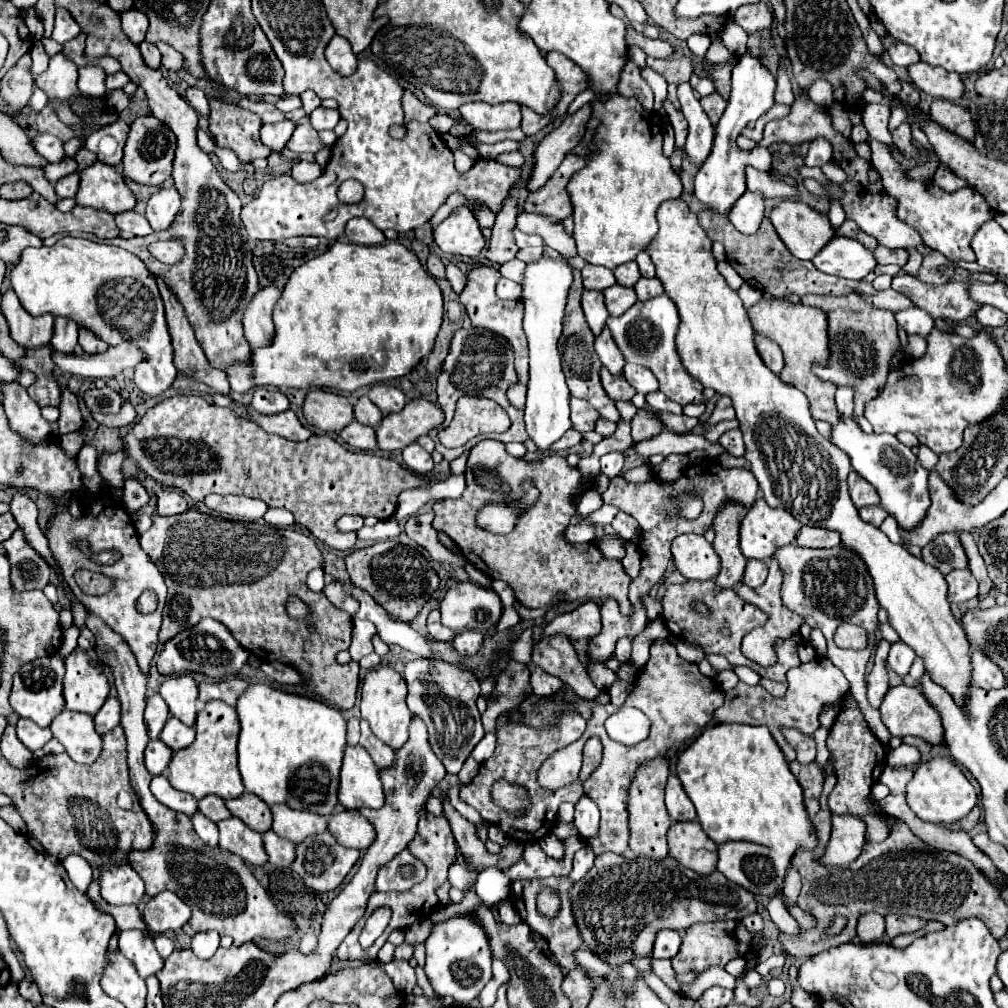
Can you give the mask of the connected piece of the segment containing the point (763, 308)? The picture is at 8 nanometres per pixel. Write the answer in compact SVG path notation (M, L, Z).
M761 298L755 306L749 308L749 318L753 324L753 330L757 334L763 334L779 344L783 356L785 356L785 368L779 372L779 378L785 384L795 386L801 390L807 400L809 408L813 412L813 418L827 420L829 424L837 424L839 414L835 408L835 390L837 386L831 382L819 380L811 366L815 362L827 362L829 358L829 338L827 338L827 316L823 310L805 306L805 304L793 304L793 302L781 302L781 300L767 300Z

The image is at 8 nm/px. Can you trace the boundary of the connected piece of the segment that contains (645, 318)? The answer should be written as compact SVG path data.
M661 294L659 298L653 298L647 302L635 302L623 316L607 320L607 328L611 330L613 340L617 342L627 362L647 366L657 376L661 384L661 392L671 400L679 402L681 406L699 404L699 402L705 402L703 384L699 384L699 380L691 378L685 372L675 352L677 326L679 326L679 312L667 294Z

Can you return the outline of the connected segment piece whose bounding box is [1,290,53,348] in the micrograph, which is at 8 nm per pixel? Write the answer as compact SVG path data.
M13 290L3 294L1 312L9 322L11 338L23 346L23 348L39 348L47 346L53 336L53 316L31 316L27 310L21 308L21 302L17 300L17 294Z

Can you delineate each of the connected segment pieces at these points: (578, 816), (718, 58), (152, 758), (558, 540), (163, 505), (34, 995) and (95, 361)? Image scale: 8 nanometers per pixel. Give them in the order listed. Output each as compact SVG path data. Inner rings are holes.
M583 796L575 804L575 826L577 826L579 834L585 840L591 840L591 838L597 836L597 830L599 830L599 808L589 796Z
M713 42L713 44L711 44L711 48L707 50L707 60L713 62L713 64L721 64L721 62L733 62L733 64L737 64L737 62L739 62L739 58L733 56L733 54L723 46L723 42Z
M149 740L145 748L145 766L153 776L163 774L171 762L171 756L173 756L173 750L167 748L161 740Z
M481 440L469 452L467 470L465 470L467 488L455 500L439 500L433 504L435 520L433 528L445 532L459 548L465 560L475 564L493 580L505 580L513 590L519 604L527 608L543 608L553 602L555 594L565 594L569 600L599 600L615 598L619 600L621 612L631 614L631 604L627 600L627 590L631 578L625 574L619 560L605 558L597 544L587 542L571 544L565 540L563 532L569 526L575 506L571 504L577 492L583 492L591 486L591 480L567 464L567 454L551 454L537 462L527 462L507 454L505 444L497 440ZM523 482L531 482L537 490L537 502L519 516L513 532L507 536L495 536L479 526L475 526L475 512L485 502L503 502L519 500Z
M159 490L155 496L157 496L157 514L159 516L181 514L189 508L187 500L177 490Z
M25 976L19 984L17 984L19 992L31 1002L31 1004L39 1004L41 1002L41 994L39 994L39 988L33 984L33 980L29 976Z
M117 344L103 354L61 354L53 350L53 362L69 374L85 378L113 378L123 370L145 362L147 354L135 344Z

